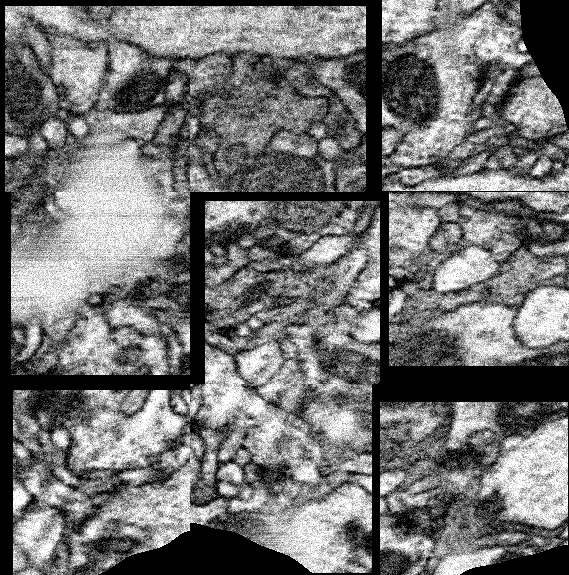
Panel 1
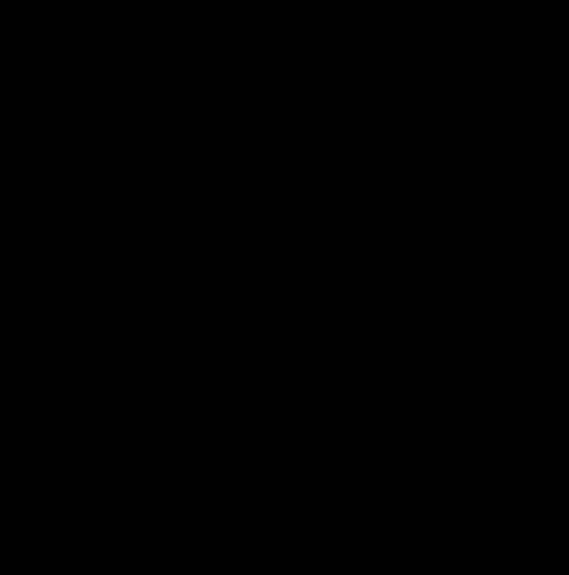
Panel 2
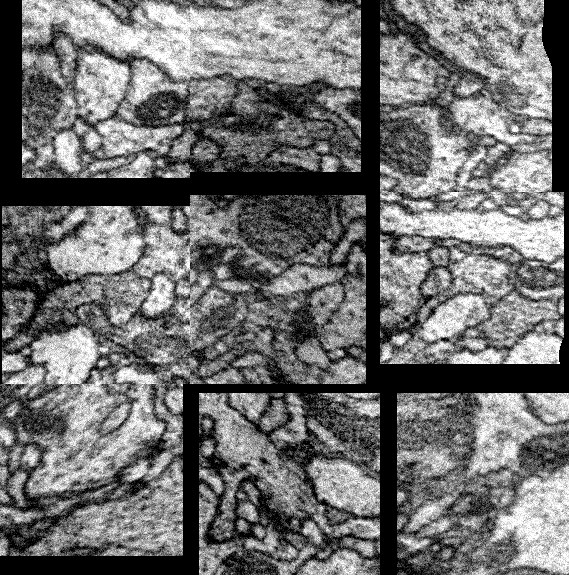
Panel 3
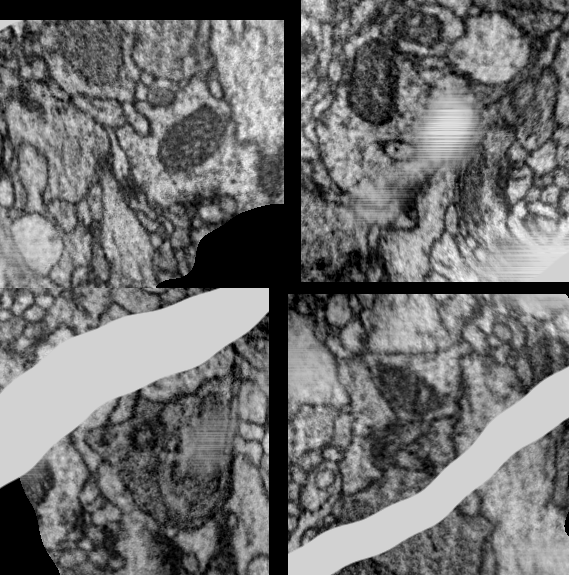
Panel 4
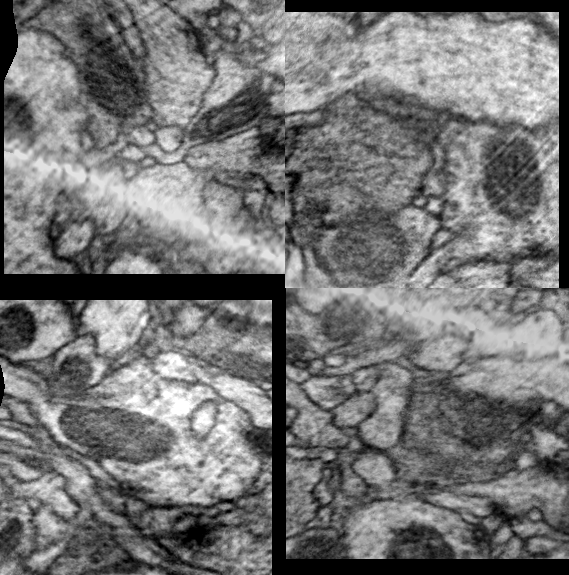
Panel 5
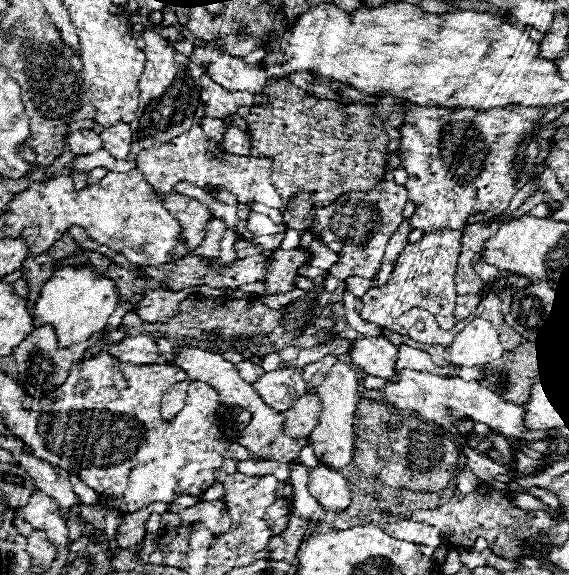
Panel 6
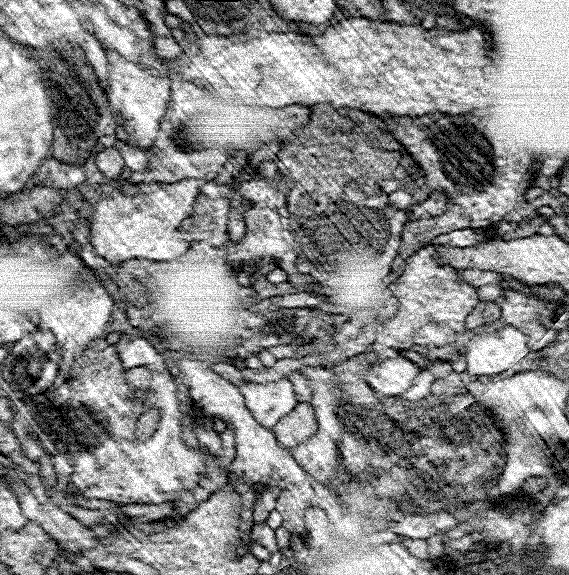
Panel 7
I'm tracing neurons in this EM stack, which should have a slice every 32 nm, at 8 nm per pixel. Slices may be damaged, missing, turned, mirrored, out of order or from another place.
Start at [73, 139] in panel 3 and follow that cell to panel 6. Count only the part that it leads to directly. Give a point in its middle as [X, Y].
[87, 142]

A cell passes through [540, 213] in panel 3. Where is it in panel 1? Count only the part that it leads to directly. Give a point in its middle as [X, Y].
[542, 168]

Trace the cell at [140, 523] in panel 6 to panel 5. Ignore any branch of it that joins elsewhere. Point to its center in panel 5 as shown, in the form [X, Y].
[156, 523]

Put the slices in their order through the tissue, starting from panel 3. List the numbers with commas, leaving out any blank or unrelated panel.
3, 1, 7, 4, 5, 6

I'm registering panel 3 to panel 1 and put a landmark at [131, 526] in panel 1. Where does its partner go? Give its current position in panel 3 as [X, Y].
[82, 548]

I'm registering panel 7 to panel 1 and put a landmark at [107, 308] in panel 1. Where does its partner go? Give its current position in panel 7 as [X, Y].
[122, 348]

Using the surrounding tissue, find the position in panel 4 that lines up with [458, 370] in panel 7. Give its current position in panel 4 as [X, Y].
[9, 213]

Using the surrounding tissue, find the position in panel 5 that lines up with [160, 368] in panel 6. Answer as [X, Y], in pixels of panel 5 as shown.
[189, 384]

